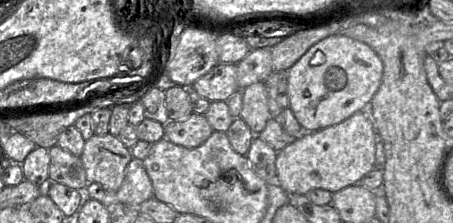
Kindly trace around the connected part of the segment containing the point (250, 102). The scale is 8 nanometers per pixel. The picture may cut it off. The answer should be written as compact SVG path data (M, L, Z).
M257 82L246 87L242 90L242 96L243 105L240 118L245 121L253 134L258 135L271 119L264 82Z

